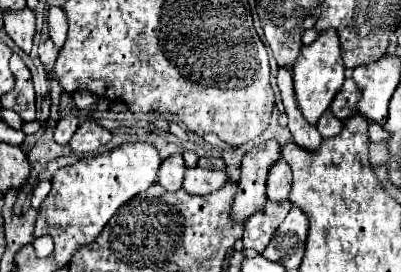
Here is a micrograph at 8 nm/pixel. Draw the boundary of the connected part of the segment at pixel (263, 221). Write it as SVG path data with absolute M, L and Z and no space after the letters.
M267 199L265 203L265 209L253 213L253 217L249 217L245 221L245 233L243 233L243 245L249 249L255 249L255 251L263 251L269 243L269 239L273 237L275 229L281 225L281 221L285 219L285 215L289 213L293 205L289 201L277 205L277 203L271 203Z

